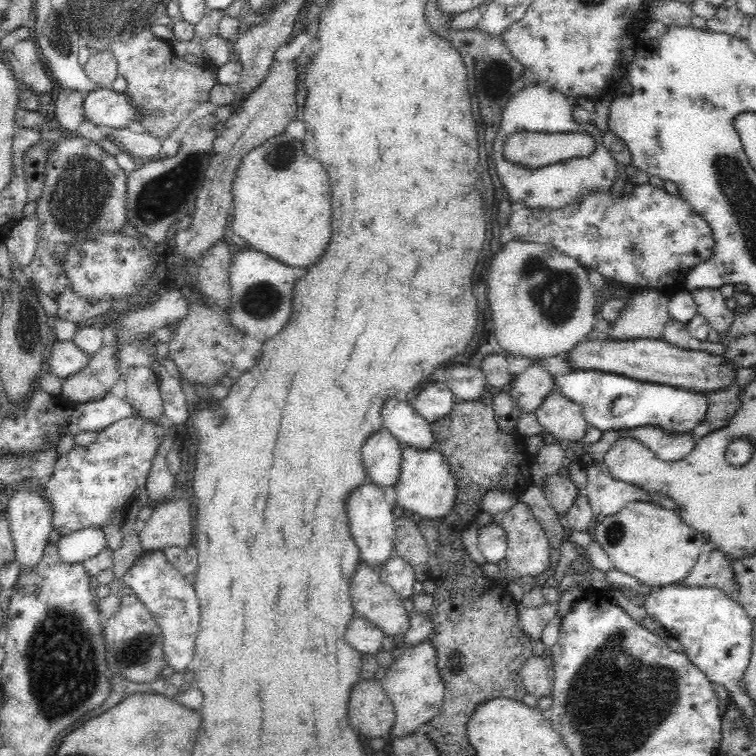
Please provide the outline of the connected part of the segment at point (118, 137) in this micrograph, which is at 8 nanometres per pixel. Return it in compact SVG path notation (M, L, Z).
M124 127L105 131L120 150L131 154L139 163L156 156L162 145L161 139L152 136L149 132L141 132L137 128Z

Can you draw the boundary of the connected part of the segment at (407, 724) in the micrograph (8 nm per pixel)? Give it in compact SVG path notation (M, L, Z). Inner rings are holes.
M428 640L414 646L402 646L399 656L385 669L385 678L380 682L395 712L394 726L390 728L393 740L414 733L416 728L432 720L443 707L445 687L436 662L436 649Z

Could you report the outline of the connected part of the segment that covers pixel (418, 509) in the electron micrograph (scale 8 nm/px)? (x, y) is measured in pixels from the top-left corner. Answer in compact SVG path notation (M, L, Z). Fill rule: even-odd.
M412 447L402 448L402 461L398 483L393 486L396 491L396 504L407 514L434 519L448 515L454 498L456 498L456 480L439 450L420 451Z

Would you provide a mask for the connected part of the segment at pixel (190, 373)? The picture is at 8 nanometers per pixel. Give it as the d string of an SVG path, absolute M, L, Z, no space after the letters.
M190 301L187 315L178 321L178 328L175 329L168 342L168 357L174 360L179 372L188 383L193 384L193 386L205 386L206 388L209 388L210 386L216 386L216 384L219 384L221 378L233 367L232 356L234 356L234 354L238 354L238 352L242 350L242 337L243 334L240 333L236 327L232 326L232 323L228 322L227 317L224 316L219 309L215 308L209 301L201 302L200 304L198 304L198 302Z

